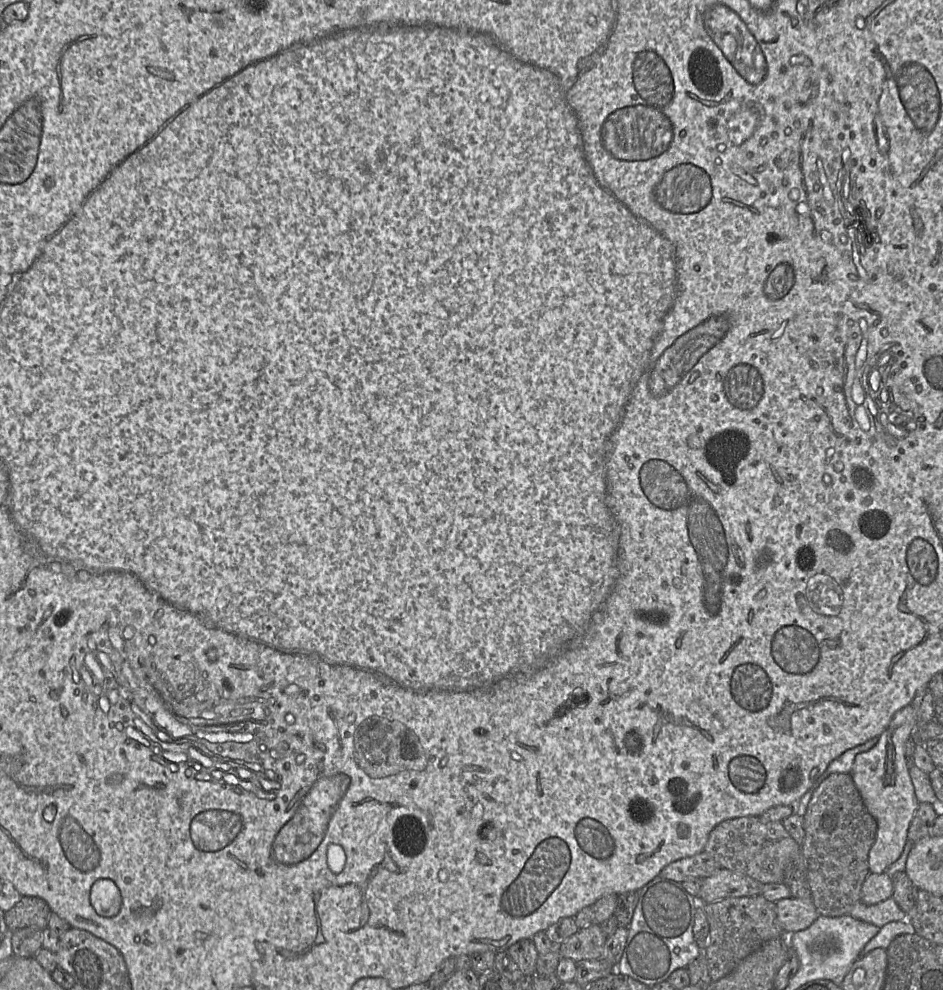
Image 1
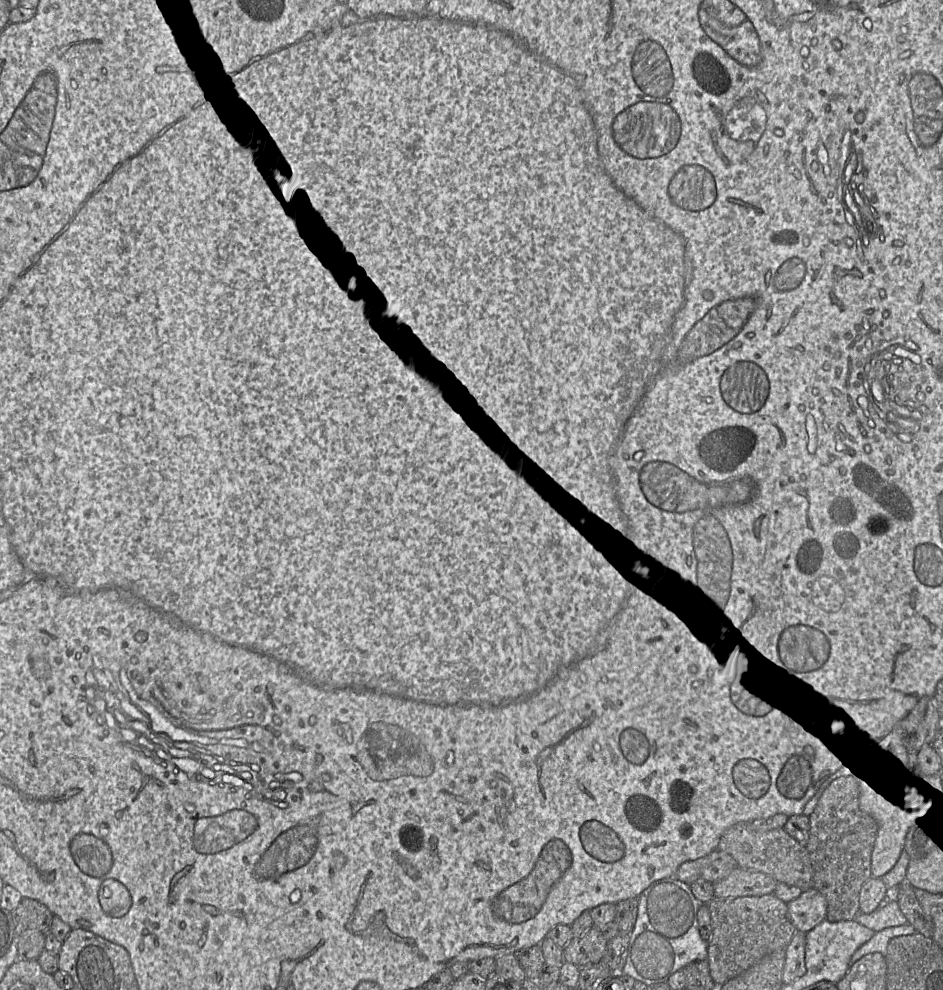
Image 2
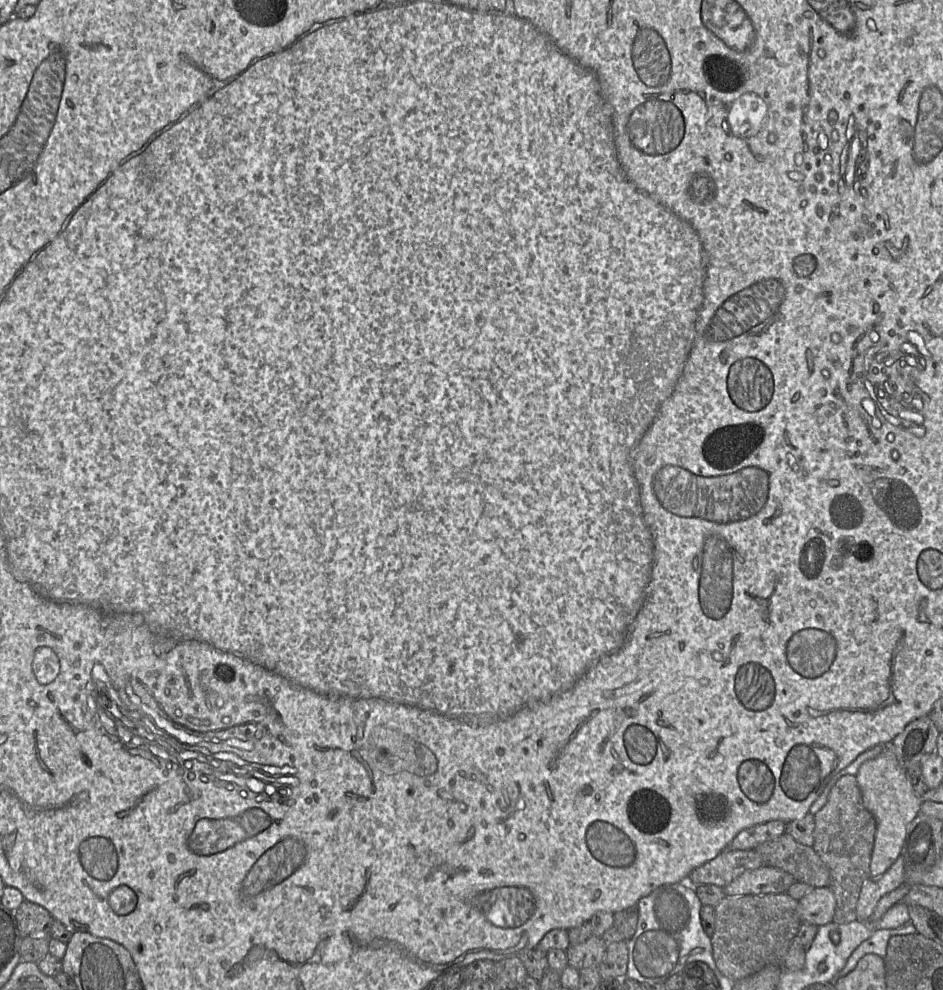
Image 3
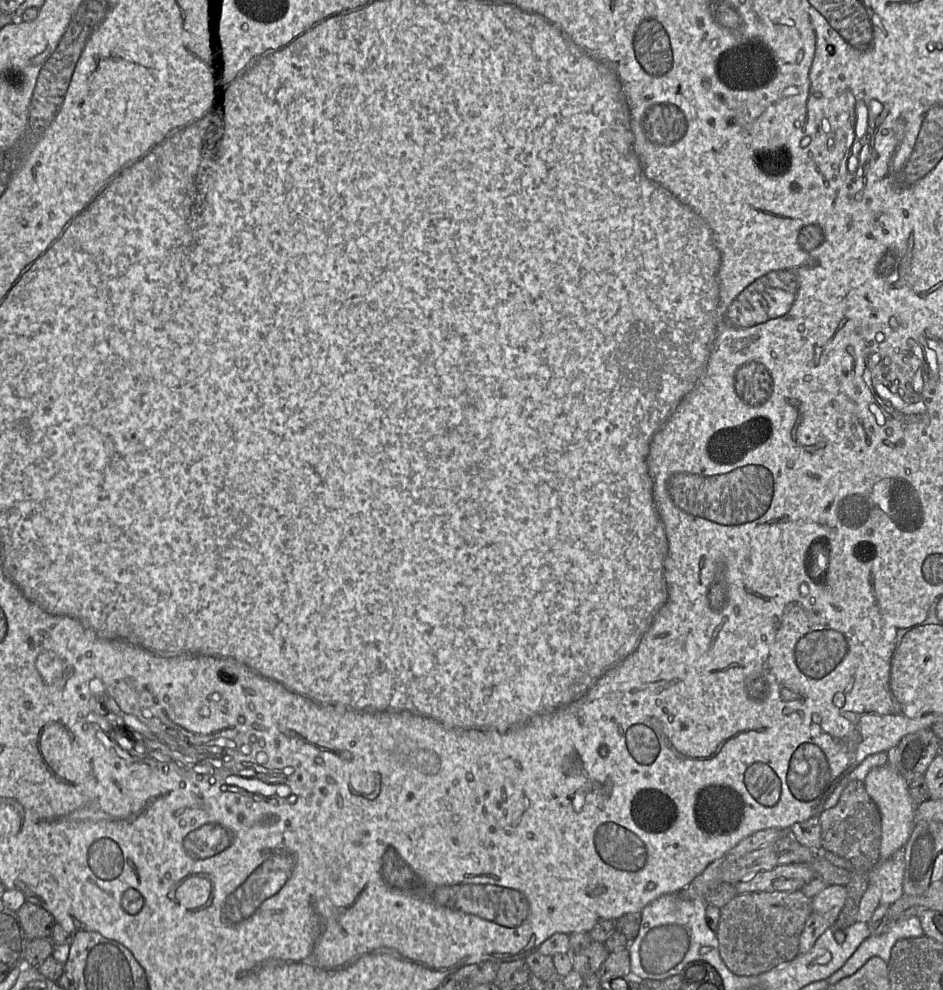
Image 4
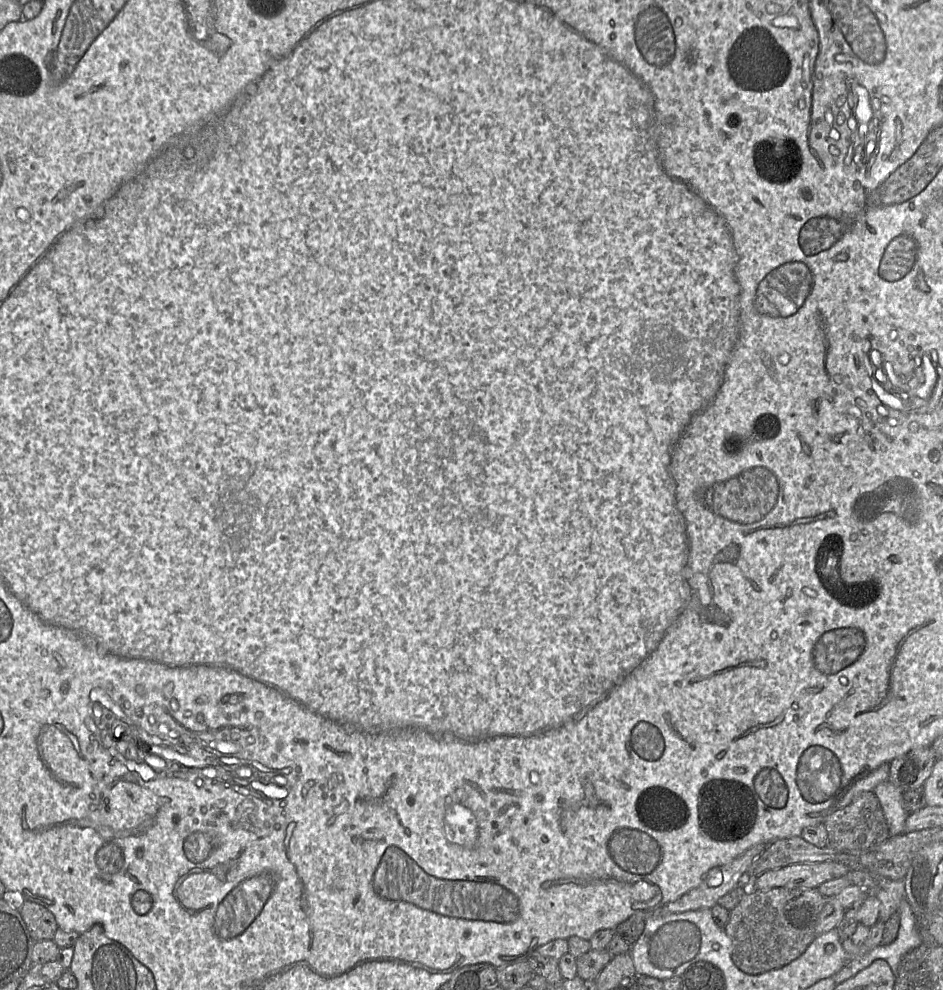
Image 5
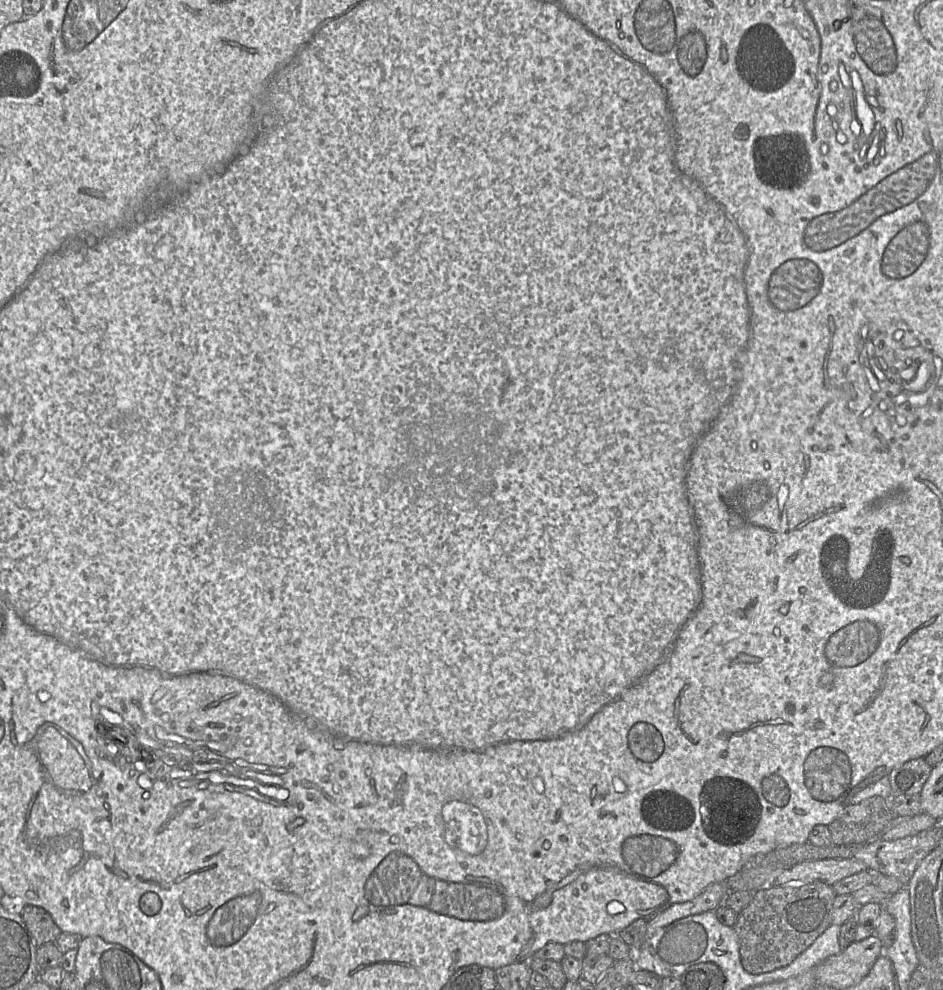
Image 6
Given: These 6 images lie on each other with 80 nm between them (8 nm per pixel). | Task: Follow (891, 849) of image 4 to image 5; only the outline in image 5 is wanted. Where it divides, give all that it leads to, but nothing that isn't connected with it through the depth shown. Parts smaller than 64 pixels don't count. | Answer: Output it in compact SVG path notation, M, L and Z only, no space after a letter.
M887 780L878 784L873 793L881 804L890 836L903 834L909 816L903 803L903 791Z

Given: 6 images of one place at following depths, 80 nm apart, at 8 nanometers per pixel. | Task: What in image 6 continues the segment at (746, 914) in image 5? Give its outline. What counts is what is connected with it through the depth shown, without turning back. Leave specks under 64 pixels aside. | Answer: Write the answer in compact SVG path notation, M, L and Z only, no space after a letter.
M820 881L755 891L733 927L739 940L743 968L748 973L760 974L790 964L830 926L836 896L832 885Z

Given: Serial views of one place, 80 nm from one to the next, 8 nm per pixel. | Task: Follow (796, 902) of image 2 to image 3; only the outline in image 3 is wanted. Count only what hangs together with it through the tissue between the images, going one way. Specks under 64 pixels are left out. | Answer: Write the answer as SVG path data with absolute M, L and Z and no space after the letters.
M828 887L814 888L798 901L802 923L821 926L833 921L836 900Z

